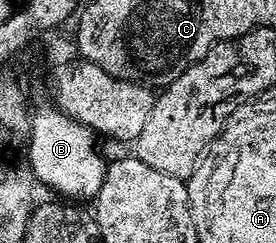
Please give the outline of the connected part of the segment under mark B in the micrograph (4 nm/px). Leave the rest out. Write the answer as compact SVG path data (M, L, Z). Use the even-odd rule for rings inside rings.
M55 105L42 106L31 115L29 121L28 164L33 179L70 200L94 200L105 181L107 159L99 156L96 134L80 121L70 119Z

